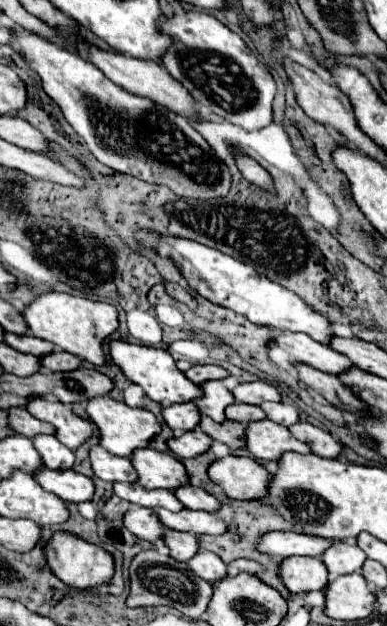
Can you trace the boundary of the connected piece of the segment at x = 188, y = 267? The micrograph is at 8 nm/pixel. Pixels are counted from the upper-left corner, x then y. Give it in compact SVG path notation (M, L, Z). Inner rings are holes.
M145 229L137 233L137 241L141 245L153 247L163 257L171 257L179 267L185 279L189 281L191 289L195 289L199 295L209 299L215 305L233 309L235 313L245 315L251 323L275 327L281 331L293 331L293 333L305 333L311 339L329 345L333 337L331 321L323 317L319 311L315 311L311 305L307 305L301 297L297 297L293 291L281 287L279 283L269 281L265 275L257 273L251 265L245 265L225 253L219 253L217 249L199 245L189 239L179 237L161 237L157 233L147 233Z

